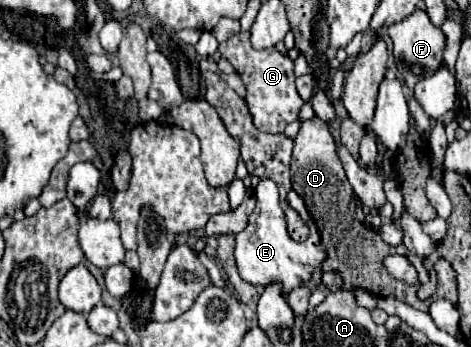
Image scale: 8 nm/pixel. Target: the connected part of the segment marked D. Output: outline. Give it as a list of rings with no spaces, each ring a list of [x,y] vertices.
[[[314,116],[312,120],[304,120],[298,136],[294,138],[292,188],[304,198],[312,216],[318,220],[322,242],[324,242],[324,248],[326,248],[326,254],[328,254],[328,260],[322,266],[324,272],[338,270],[342,274],[344,282],[346,282],[346,288],[360,286],[360,288],[366,288],[366,290],[374,292],[376,296],[394,296],[400,302],[406,302],[416,310],[428,312],[432,302],[430,300],[420,302],[420,298],[416,296],[418,286],[408,286],[408,284],[392,278],[382,266],[384,256],[406,254],[416,264],[416,268],[420,272],[420,282],[428,282],[428,272],[422,264],[422,258],[414,256],[404,246],[394,248],[394,246],[384,244],[376,230],[372,230],[368,226],[362,226],[354,218],[354,214],[356,214],[354,198],[356,196],[352,192],[352,186],[348,184],[348,178],[346,178],[344,168],[340,164],[340,158],[336,154],[336,142],[334,142],[334,136],[330,132],[330,126],[328,126],[328,122],[320,120],[318,116]]]

